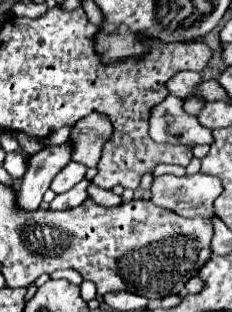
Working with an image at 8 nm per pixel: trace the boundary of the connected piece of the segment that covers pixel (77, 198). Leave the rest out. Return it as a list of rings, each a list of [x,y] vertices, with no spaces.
[[[76,185],[74,189],[54,197],[54,201],[50,203],[52,211],[60,211],[60,209],[74,209],[78,207],[82,201],[86,199],[86,185]]]

